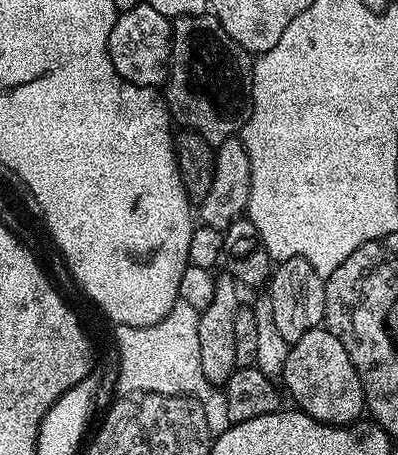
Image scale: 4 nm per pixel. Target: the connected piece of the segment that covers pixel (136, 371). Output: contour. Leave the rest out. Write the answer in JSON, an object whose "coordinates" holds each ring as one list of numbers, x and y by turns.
{"coordinates":[[178,303,157,322,148,328,130,328,124,324,114,325,115,348,119,351,119,388,124,397,131,398,136,394,152,392,170,396,191,396,199,400,205,410,205,422,209,422,212,437,220,436,232,426,227,409,226,395,216,385,210,384,201,372,200,341,197,339,197,322,200,311,185,303]]}

